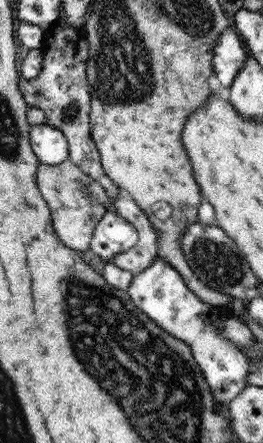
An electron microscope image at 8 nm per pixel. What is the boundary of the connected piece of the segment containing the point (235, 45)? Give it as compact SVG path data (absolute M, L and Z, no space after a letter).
M230 27L220 33L213 49L212 71L223 87L230 87L247 56L242 39Z

